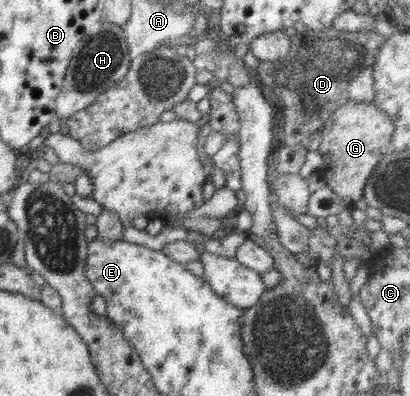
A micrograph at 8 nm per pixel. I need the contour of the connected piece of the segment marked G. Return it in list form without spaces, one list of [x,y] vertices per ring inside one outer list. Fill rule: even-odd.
[[[349,99],[349,102],[345,102],[345,106],[340,106],[339,110],[335,110],[331,114],[321,129],[322,140],[318,152],[324,160],[324,164],[319,168],[319,177],[327,182],[329,189],[333,190],[347,205],[353,205],[362,198],[373,169],[387,153],[387,144],[391,142],[391,134],[393,134],[393,122],[389,120],[389,116],[381,114],[381,110],[378,110],[372,102],[367,104],[367,102],[355,102],[355,100]]]

